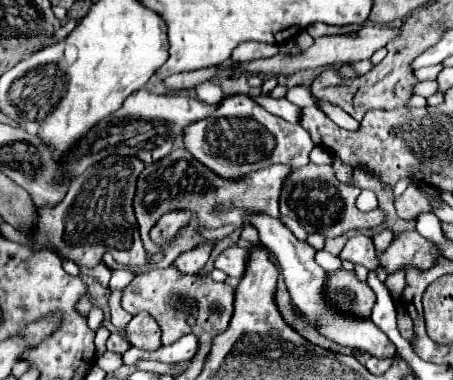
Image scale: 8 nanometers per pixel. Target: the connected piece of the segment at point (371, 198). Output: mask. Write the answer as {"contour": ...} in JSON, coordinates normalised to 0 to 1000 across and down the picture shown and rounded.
{"contour":[[[797,500],[786,526],[786,542],[799,558],[812,558],[832,547],[834,526],[828,508],[817,500]]]}

